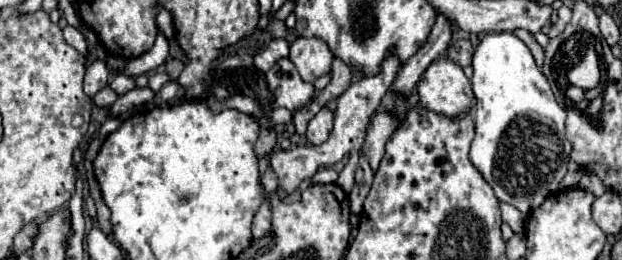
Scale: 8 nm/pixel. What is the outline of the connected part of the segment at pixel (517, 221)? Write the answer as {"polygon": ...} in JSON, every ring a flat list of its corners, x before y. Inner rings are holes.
{"polygon":[[499,203,499,209,501,209,501,217,505,223,509,223,509,227,515,231,515,233,523,233,525,231,525,215,515,209,513,205,509,203]]}

